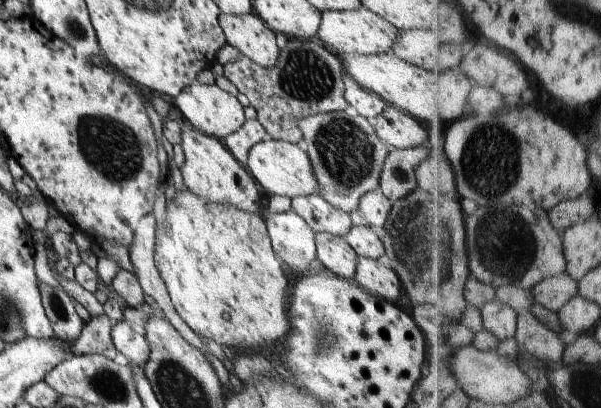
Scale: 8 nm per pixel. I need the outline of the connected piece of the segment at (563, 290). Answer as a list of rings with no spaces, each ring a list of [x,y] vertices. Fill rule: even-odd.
[[[569,272],[549,277],[535,288],[539,303],[561,312],[577,295],[581,295],[582,282]]]

